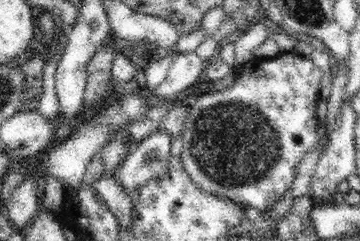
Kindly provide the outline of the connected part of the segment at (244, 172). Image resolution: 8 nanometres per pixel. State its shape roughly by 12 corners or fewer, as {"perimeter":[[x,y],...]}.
{"perimeter":[[280,52],[199,89],[192,181],[274,208],[320,140],[325,71]]}

